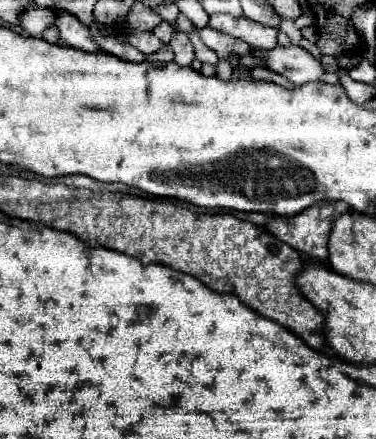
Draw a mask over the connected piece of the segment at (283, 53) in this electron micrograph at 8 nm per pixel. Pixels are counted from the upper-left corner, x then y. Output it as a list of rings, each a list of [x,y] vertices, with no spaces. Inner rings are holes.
[[[276,46],[270,52],[254,50],[256,56],[266,60],[266,68],[286,76],[294,86],[302,86],[312,80],[320,80],[324,76],[322,64],[300,46]]]

